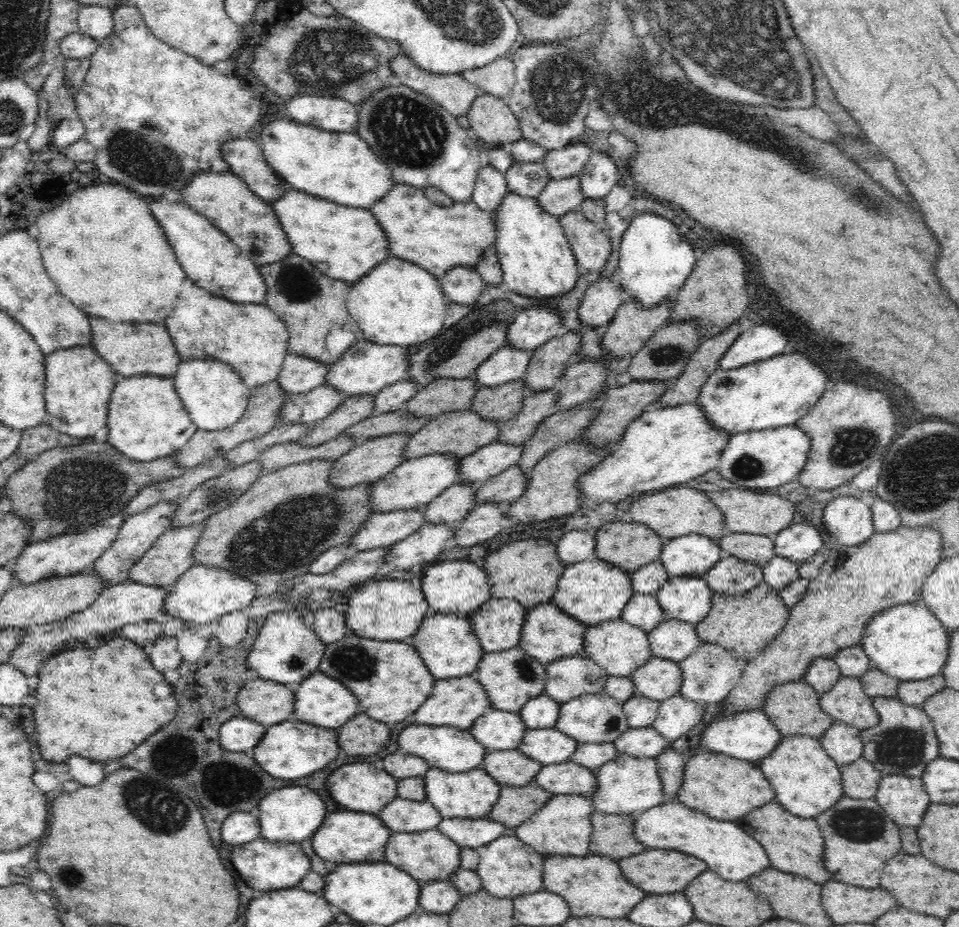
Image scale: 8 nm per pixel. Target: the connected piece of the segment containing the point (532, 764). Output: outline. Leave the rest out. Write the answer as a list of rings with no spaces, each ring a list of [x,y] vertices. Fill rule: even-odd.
[[[517,748],[488,751],[482,767],[500,785],[513,787],[532,784],[543,764],[522,754]]]

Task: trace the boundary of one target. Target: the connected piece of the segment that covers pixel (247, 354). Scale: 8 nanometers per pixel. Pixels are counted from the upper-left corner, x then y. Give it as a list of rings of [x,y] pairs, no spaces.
[[[184,280],[180,298],[176,302],[176,308],[172,312],[172,318],[166,318],[166,328],[184,360],[190,358],[214,358],[225,362],[234,369],[246,386],[251,389],[277,380],[288,352],[289,332],[286,325],[268,306],[264,304],[236,304],[228,302],[224,298],[218,298],[214,294],[208,294],[206,290],[198,288],[194,282]]]

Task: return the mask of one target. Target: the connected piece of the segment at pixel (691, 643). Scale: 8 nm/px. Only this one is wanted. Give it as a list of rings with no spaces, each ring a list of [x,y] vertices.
[[[663,620],[647,632],[654,656],[679,663],[700,646],[695,625],[686,621]]]

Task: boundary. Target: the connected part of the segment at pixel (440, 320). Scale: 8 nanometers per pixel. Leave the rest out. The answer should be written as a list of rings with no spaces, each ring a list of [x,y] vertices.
[[[388,258],[380,266],[372,268],[349,289],[348,310],[361,328],[362,338],[379,345],[400,345],[408,348],[436,337],[446,318],[447,301],[437,277],[412,262],[401,258]]]

